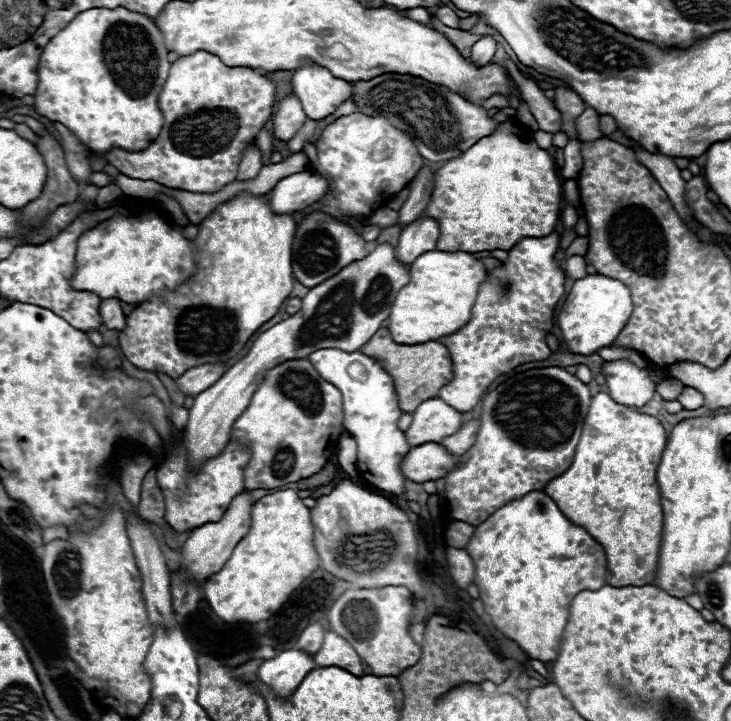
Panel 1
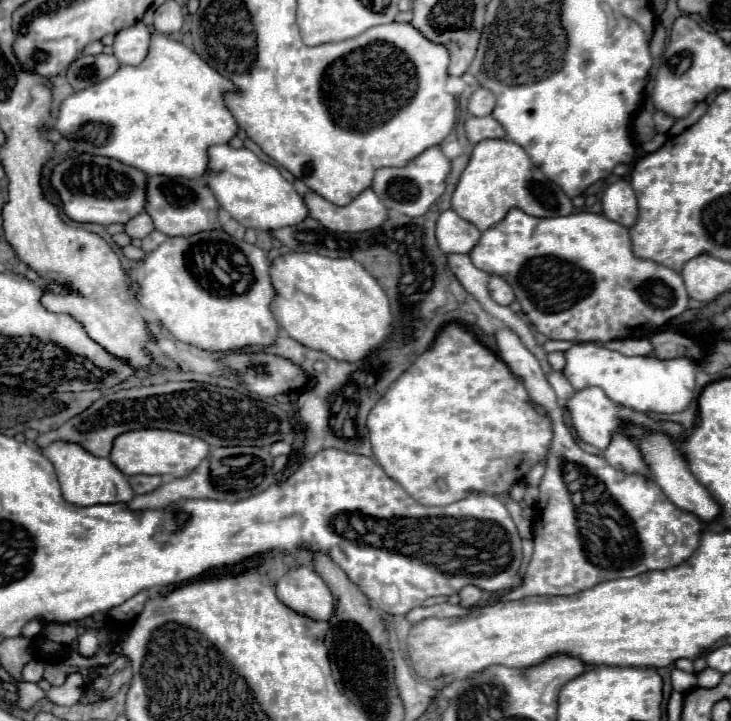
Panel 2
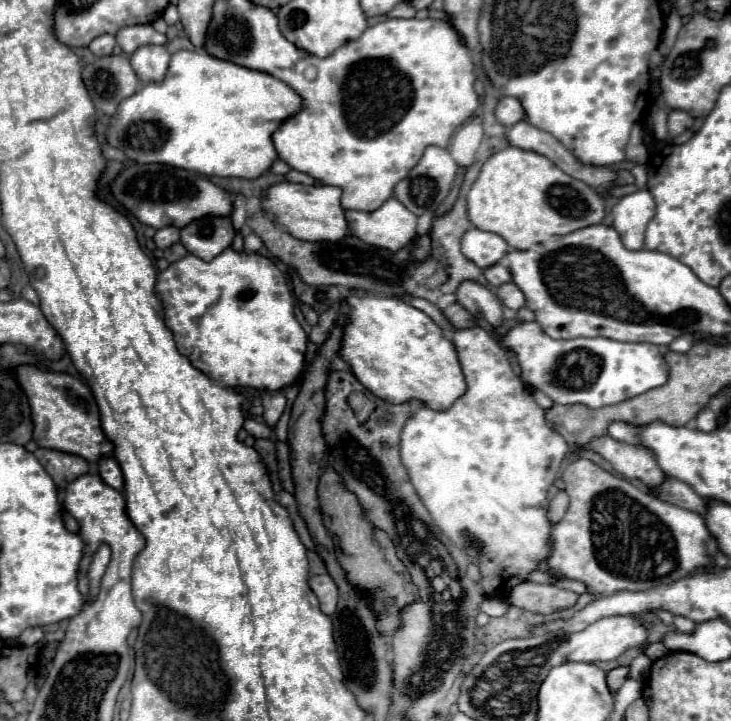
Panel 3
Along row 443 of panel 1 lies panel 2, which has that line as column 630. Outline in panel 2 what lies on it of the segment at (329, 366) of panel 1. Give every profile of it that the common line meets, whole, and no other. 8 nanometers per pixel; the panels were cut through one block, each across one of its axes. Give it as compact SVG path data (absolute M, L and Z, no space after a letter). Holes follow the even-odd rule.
M580 342L564 352L566 366L564 376L568 382L580 388L598 386L606 396L618 404L624 404L638 412L656 412L656 414L678 414L684 412L694 400L696 386L696 364L690 358L660 360L656 356L624 356L616 350Z

